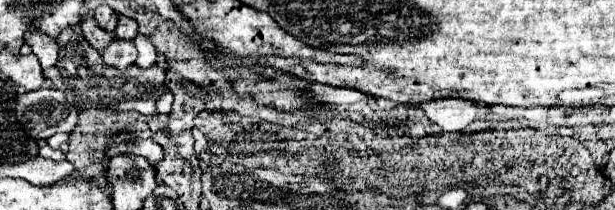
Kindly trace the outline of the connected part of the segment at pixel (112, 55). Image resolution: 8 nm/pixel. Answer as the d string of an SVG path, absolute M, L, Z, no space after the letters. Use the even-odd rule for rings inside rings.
M112 41L112 45L108 49L102 51L102 57L106 61L106 65L110 67L116 67L116 69L126 69L130 65L136 63L136 57L138 57L138 51L134 47L132 41Z

